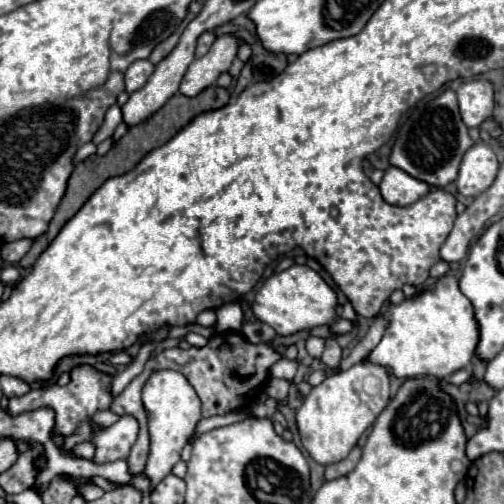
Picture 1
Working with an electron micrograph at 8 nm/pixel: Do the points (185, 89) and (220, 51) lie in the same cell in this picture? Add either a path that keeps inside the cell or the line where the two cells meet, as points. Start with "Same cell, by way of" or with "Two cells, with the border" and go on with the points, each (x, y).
Same cell, by way of (192, 86), (196, 74), (208, 66)

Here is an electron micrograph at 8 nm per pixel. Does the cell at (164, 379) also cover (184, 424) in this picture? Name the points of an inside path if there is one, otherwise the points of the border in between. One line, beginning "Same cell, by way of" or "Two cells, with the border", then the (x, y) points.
Same cell, by way of (165, 399)

